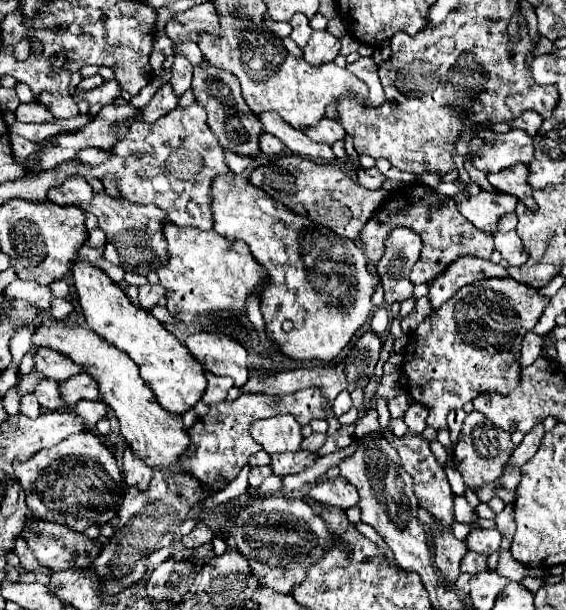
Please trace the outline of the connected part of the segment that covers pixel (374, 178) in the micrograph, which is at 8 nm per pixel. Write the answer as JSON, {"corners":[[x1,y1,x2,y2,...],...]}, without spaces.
{"corners":[[358,166,358,182,368,188,368,190,380,190,384,182,388,182,388,178,384,174,380,174,376,168,370,168,370,170,364,170]]}

